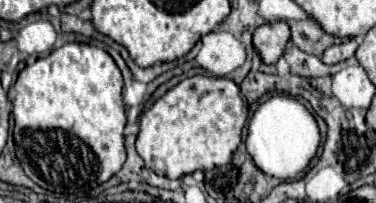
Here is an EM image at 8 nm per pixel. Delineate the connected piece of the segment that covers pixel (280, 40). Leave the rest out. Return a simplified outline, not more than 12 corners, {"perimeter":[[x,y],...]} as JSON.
{"perimeter":[[266,22],[254,32],[264,64],[276,64],[290,40],[286,22]]}

